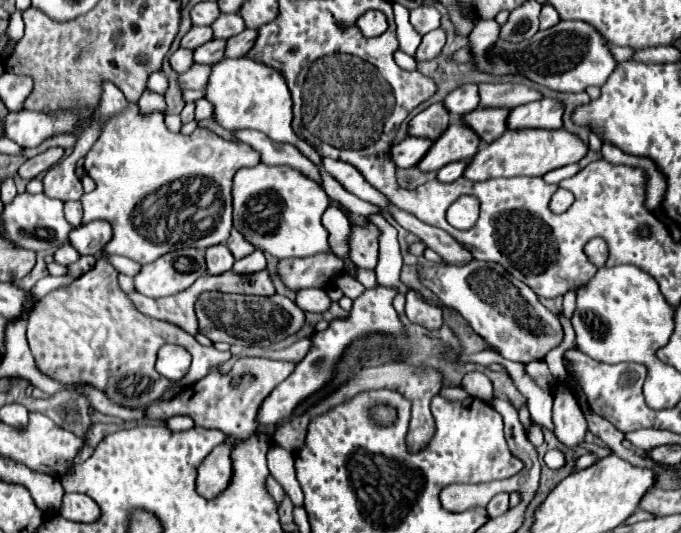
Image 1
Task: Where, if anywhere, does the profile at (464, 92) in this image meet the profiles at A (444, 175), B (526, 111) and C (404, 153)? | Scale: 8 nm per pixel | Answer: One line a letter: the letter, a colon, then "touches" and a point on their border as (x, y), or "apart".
A: apart
B: apart
C: apart

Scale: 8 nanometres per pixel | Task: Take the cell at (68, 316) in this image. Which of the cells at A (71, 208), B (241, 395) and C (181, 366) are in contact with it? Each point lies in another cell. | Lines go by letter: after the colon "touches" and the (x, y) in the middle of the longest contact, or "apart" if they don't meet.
A: apart
B: touches (203, 378)
C: touches (156, 359)

